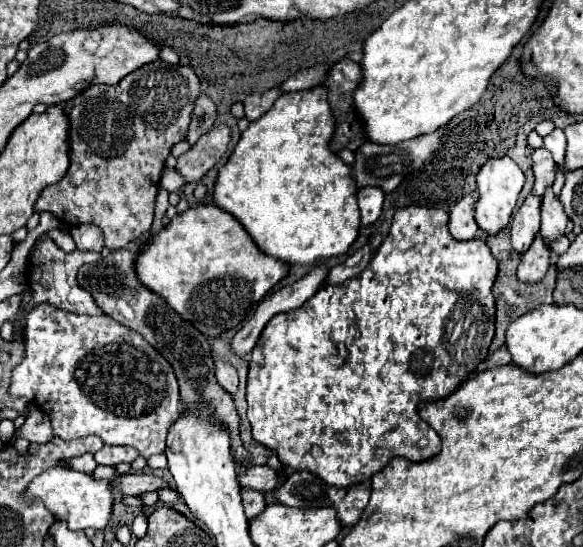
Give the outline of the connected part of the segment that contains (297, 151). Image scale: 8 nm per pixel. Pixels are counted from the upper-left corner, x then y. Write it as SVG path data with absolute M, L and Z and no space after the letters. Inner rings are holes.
M315 85L305 91L283 93L263 117L241 133L241 141L227 165L221 167L213 191L215 203L241 221L263 253L287 261L289 265L315 265L333 255L345 255L359 237L361 215L357 205L357 183L351 167L329 149L335 119L325 91L323 85Z

